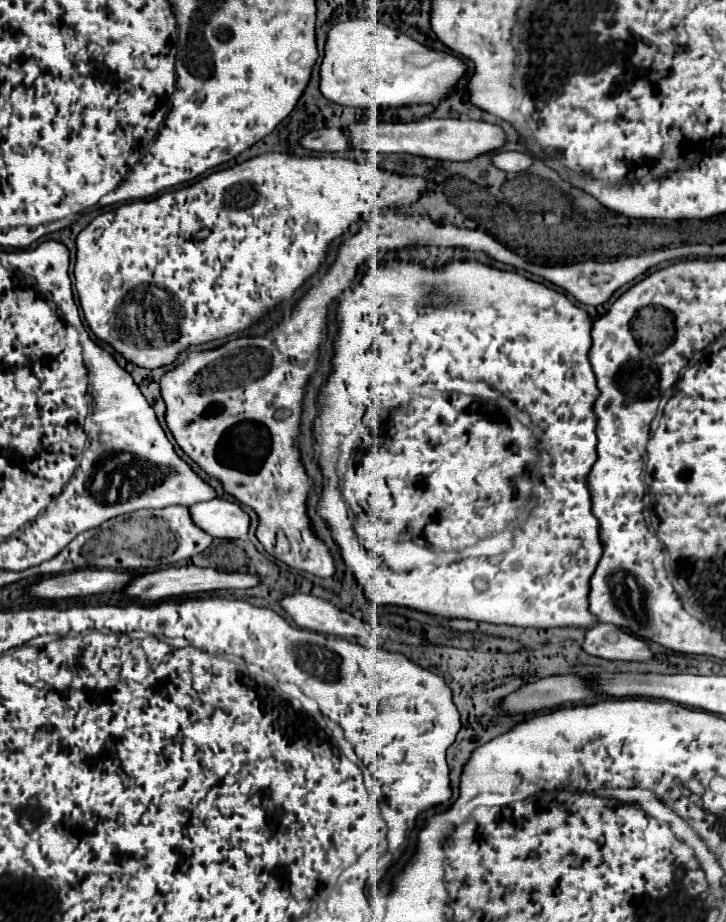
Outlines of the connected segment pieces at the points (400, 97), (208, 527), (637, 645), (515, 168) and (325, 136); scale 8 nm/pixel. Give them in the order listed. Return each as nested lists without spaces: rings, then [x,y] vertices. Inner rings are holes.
[[[348,20],[330,28],[324,58],[320,62],[320,92],[330,102],[354,108],[372,108],[372,106],[408,106],[408,104],[436,104],[448,94],[448,88],[464,74],[464,64],[448,54],[430,50],[416,40],[402,36],[398,30],[388,28],[376,20]]]
[[[212,498],[188,506],[192,522],[212,538],[246,538],[250,518],[236,502]]]
[[[600,624],[586,632],[582,650],[590,656],[600,656],[606,660],[630,660],[642,662],[652,658],[648,644],[612,624]]]
[[[492,152],[492,164],[504,172],[520,172],[532,164],[532,158],[522,152]]]
[[[322,128],[312,130],[306,136],[300,138],[300,146],[314,152],[340,152],[348,150],[348,144],[344,142],[344,134],[340,134],[338,128]]]

